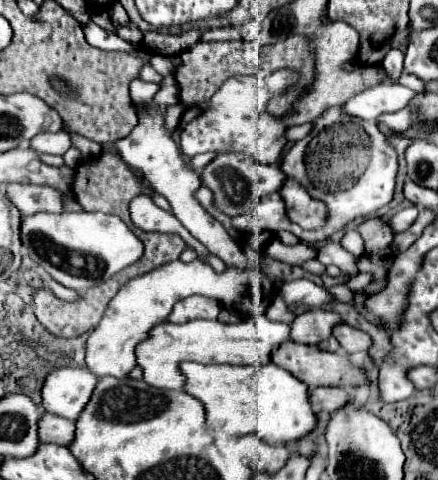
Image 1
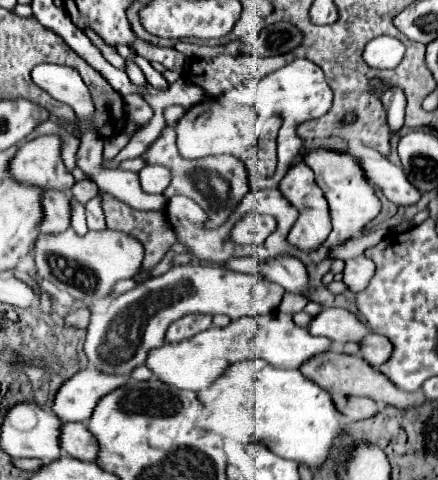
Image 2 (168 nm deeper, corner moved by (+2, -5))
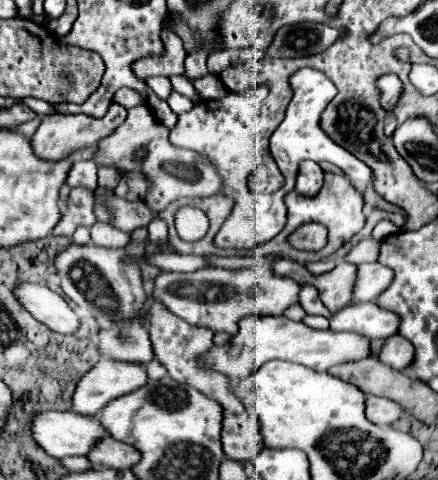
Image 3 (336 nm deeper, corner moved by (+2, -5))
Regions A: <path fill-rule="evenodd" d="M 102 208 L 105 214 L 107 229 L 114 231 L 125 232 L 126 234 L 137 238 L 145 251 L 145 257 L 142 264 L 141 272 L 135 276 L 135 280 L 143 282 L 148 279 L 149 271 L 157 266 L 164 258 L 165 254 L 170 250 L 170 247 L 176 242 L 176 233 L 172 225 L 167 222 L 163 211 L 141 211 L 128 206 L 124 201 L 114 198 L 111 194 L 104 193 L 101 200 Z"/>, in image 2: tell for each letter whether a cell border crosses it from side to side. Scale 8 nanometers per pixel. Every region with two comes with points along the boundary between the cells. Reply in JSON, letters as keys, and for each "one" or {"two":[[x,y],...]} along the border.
{"A":"one"}

